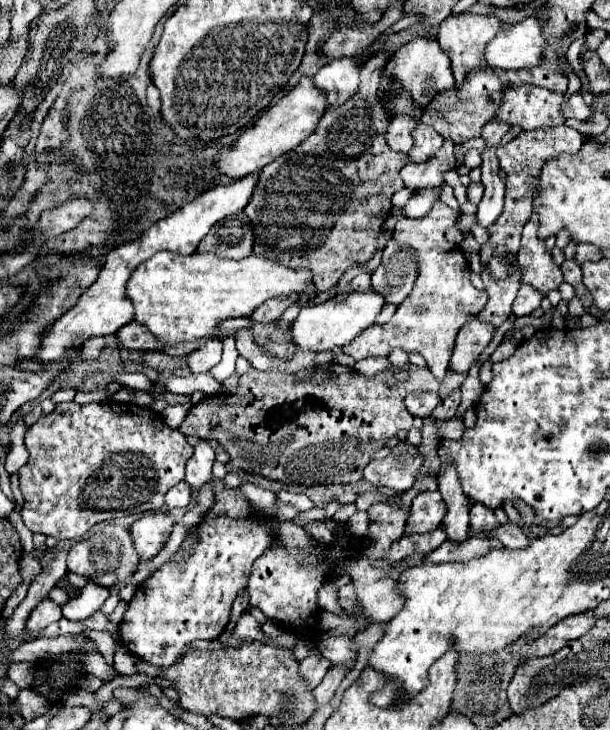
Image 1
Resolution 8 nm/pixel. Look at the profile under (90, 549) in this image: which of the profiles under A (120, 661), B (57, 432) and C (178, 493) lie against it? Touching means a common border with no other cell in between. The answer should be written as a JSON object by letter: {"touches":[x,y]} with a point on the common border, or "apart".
{"A":"apart","B":{"touches":[91,531]},"C":"apart"}

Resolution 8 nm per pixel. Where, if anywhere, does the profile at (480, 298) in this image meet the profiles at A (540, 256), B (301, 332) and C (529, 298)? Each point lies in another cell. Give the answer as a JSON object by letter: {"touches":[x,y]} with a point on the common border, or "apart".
{"A":"apart","B":{"touches":[357,335]},"C":"apart"}

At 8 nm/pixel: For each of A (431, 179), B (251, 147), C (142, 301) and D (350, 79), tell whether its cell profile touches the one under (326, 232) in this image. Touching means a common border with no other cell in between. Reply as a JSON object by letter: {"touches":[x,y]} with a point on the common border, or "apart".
{"A":{"touches":[400,174]},"B":{"touches":[297,145]},"C":{"touches":[283,265]},"D":{"touches":[354,92]}}

